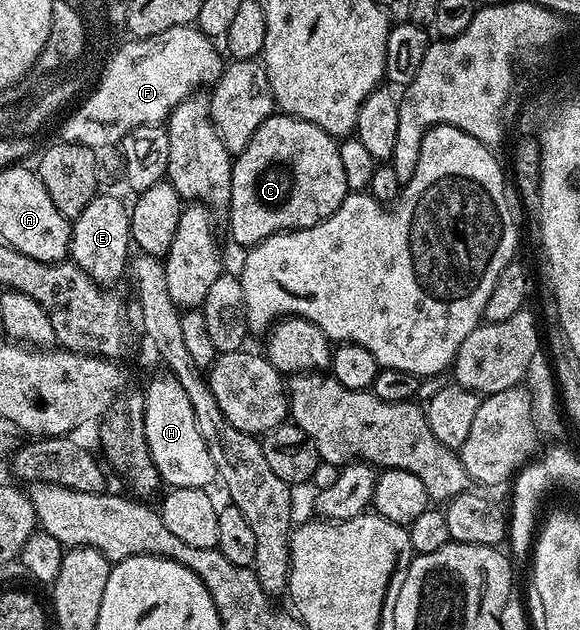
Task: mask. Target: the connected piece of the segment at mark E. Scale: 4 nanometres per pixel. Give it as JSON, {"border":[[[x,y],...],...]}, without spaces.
{"border":[[[96,196],[92,203],[88,203],[88,207],[84,207],[79,217],[73,218],[69,254],[74,264],[82,268],[96,284],[114,287],[110,285],[116,284],[118,277],[125,278],[128,273],[128,260],[132,253],[129,233],[128,213],[125,208],[122,210],[121,199]]]}

